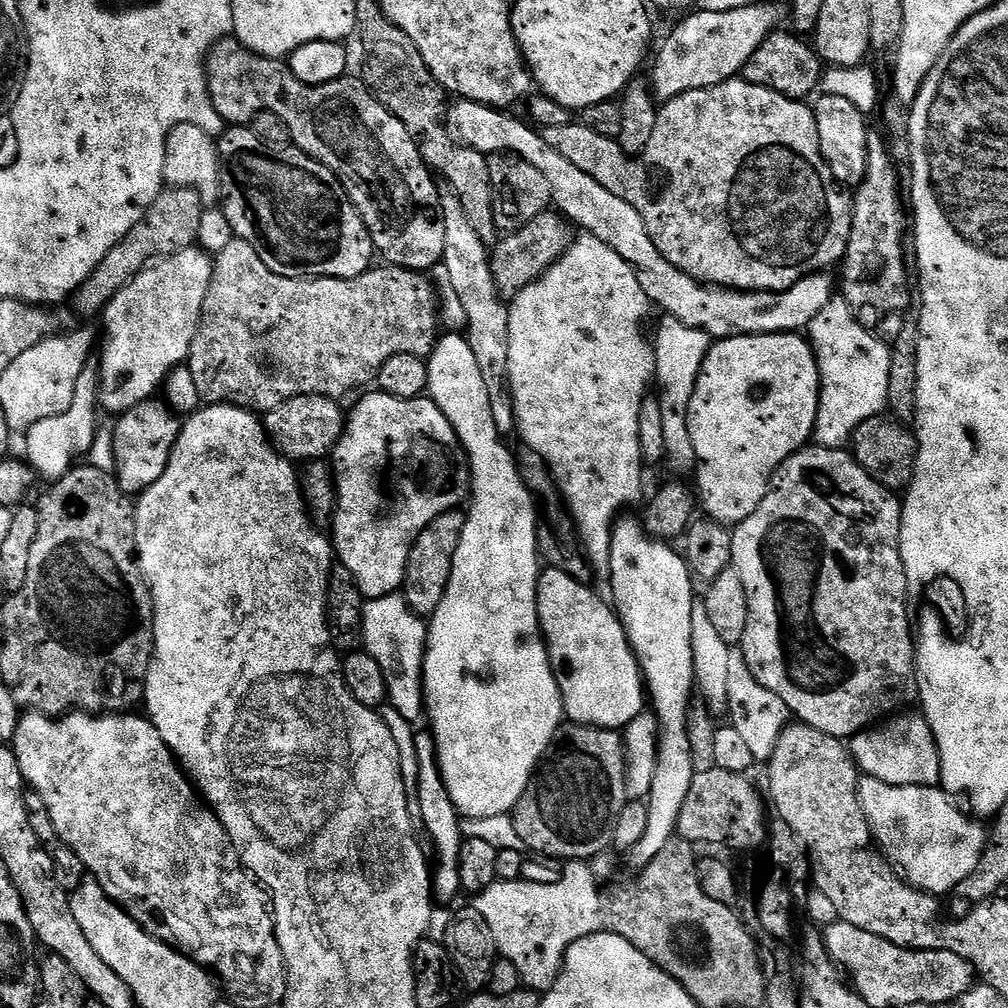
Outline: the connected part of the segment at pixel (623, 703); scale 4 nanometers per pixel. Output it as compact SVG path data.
M545 567L540 574L540 585L538 586L538 614L540 615L540 630L548 645L548 661L552 663L552 673L556 675L556 681L560 687L560 695L564 698L564 714L572 724L588 724L592 728L611 728L613 730L623 730L627 728L631 720L639 712L646 708L646 685L640 670L640 664L632 652L632 645L628 643L628 635L620 625L620 618L615 611L605 601L601 600L595 591L588 589L589 585L583 580L576 580L563 567Z

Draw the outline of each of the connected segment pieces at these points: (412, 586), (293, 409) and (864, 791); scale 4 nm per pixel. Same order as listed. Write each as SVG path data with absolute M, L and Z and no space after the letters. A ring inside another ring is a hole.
M460 510L442 514L434 518L434 522L430 522L414 542L408 572L404 575L402 595L404 601L412 607L412 611L421 618L431 618L438 606L442 606L442 598L446 598L452 563L460 545L465 519L465 513Z
M299 396L270 410L263 417L264 428L275 447L293 462L311 462L331 457L346 433L346 412L330 396Z
M864 776L860 782L860 801L868 824L872 827L872 839L878 845L879 851L899 869L913 888L931 892L937 898L943 897L943 892L955 893L959 884L976 872L990 839L986 828L980 825L983 823L975 815L967 811L964 813L951 799L955 800L940 786L894 786L873 776Z

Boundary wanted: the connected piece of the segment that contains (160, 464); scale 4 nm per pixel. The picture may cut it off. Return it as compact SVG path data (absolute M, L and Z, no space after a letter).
M160 398L143 400L117 420L120 421L112 432L112 444L110 444L110 450L116 459L114 475L116 481L120 483L120 489L128 497L136 498L150 486L154 486L158 478L162 478L180 437L182 420Z

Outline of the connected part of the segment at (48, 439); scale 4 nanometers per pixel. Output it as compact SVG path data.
M89 364L80 372L72 387L74 395L71 404L62 415L53 418L44 418L26 430L26 462L30 468L48 482L55 482L65 475L84 454L89 455L95 447L96 428L99 414L99 367Z

